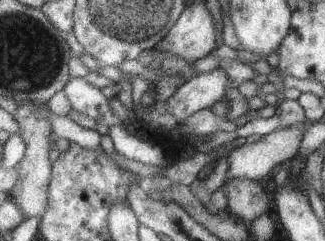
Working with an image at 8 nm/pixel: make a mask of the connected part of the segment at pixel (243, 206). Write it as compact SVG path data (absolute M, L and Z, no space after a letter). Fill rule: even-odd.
M229 178L224 182L224 192L227 199L226 211L247 224L259 215L266 214L268 204L272 203L255 181Z

